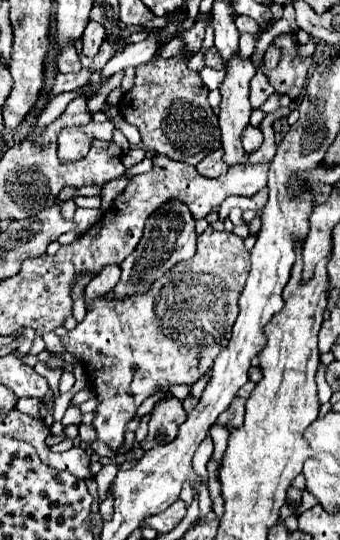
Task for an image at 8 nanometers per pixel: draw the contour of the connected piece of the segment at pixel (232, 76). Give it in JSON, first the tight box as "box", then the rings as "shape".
{"box":[218,51,256,165],"shape":[[[238,51],[234,53],[234,57],[228,61],[226,65],[226,77],[224,81],[220,83],[218,91],[222,95],[222,103],[220,103],[220,113],[218,113],[218,121],[220,121],[220,129],[222,129],[222,147],[224,147],[224,161],[228,165],[234,165],[234,163],[244,163],[246,161],[246,153],[242,149],[242,143],[240,143],[240,133],[244,131],[244,127],[248,125],[248,119],[250,119],[250,113],[252,113],[252,107],[250,107],[250,101],[248,101],[248,83],[250,79],[256,75],[256,69],[252,65],[250,59],[244,59]]]}

